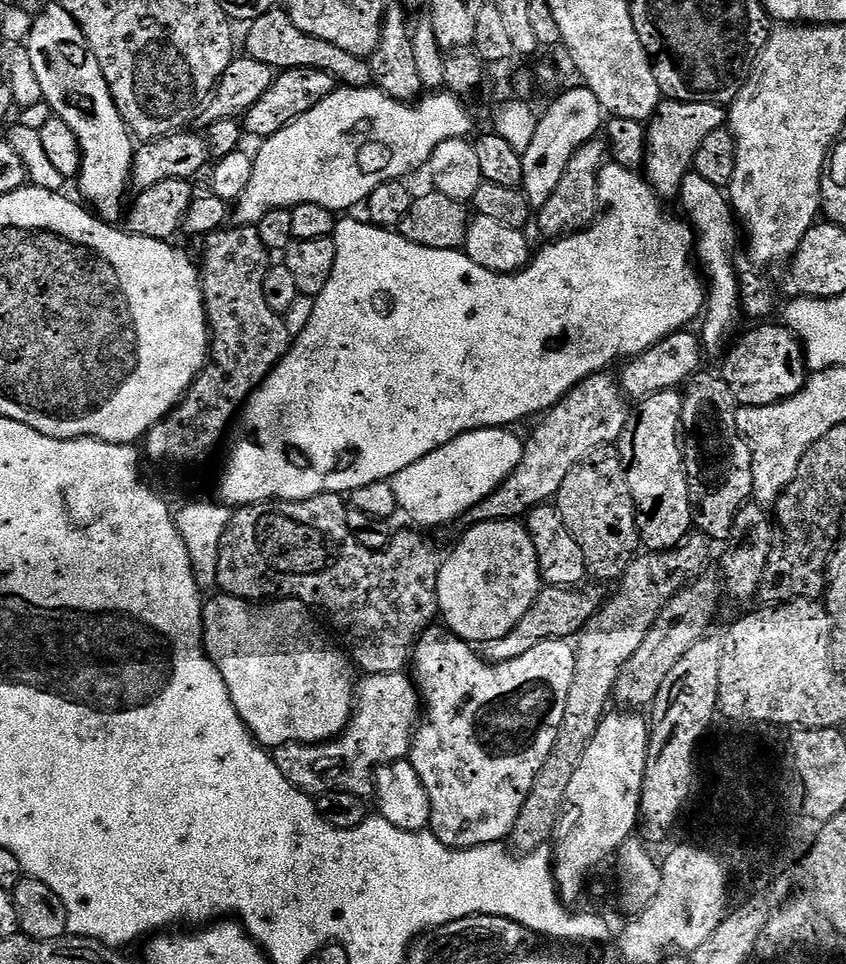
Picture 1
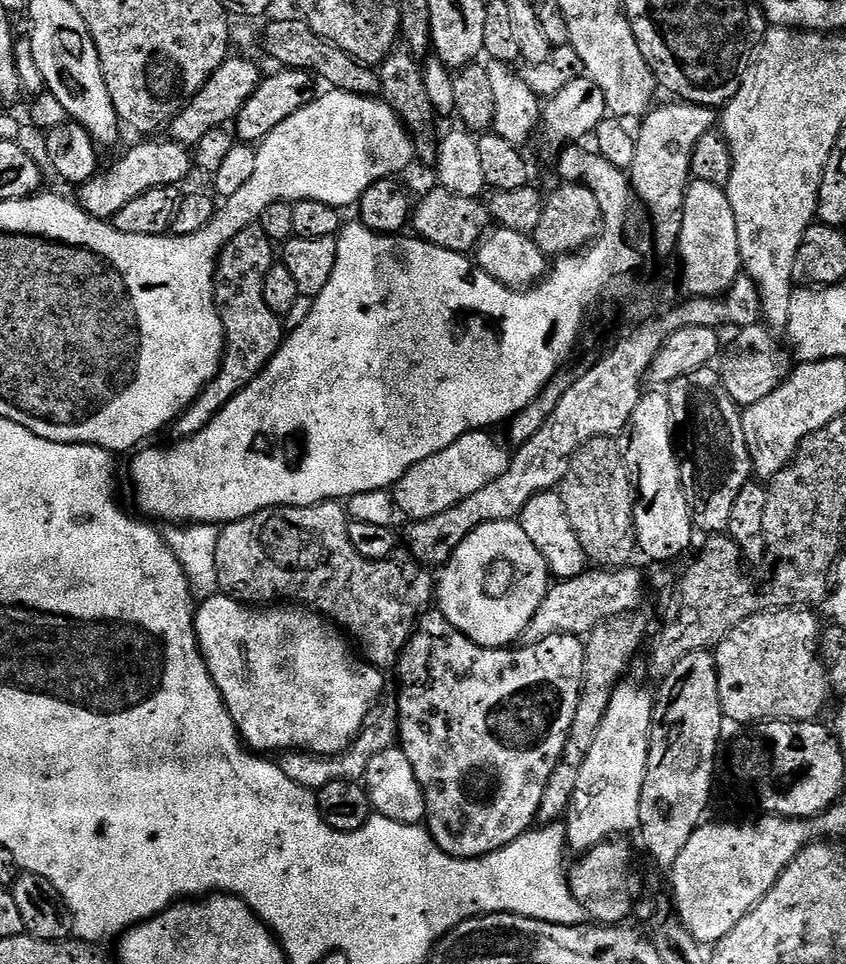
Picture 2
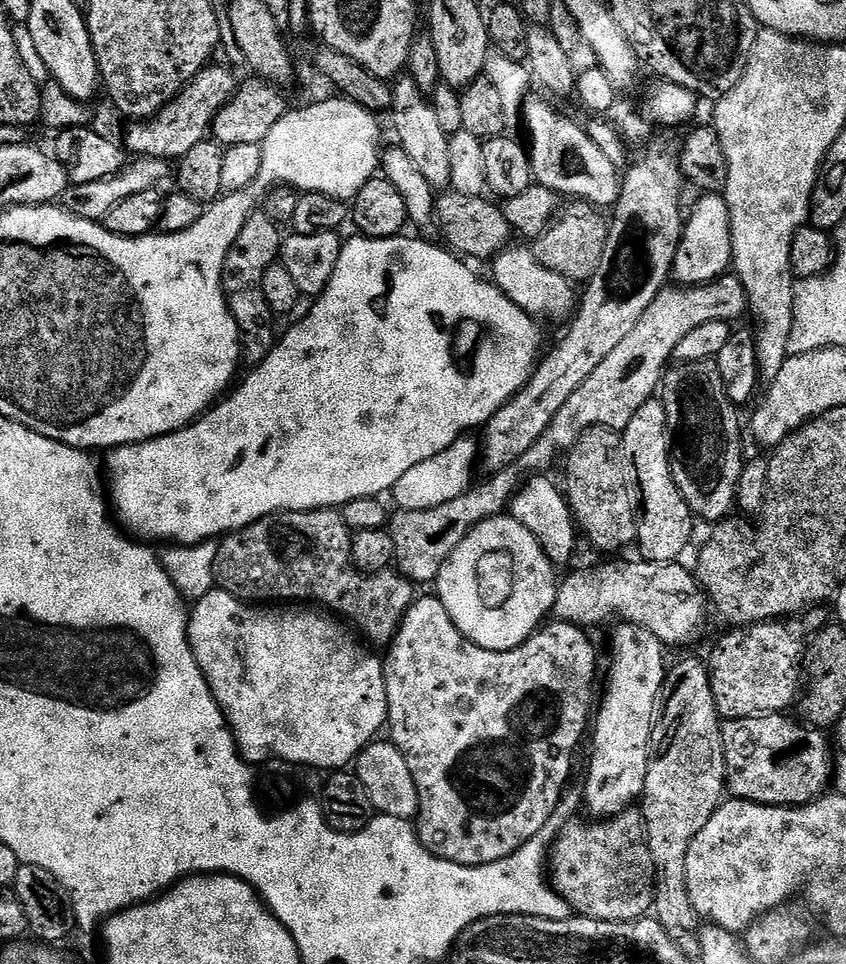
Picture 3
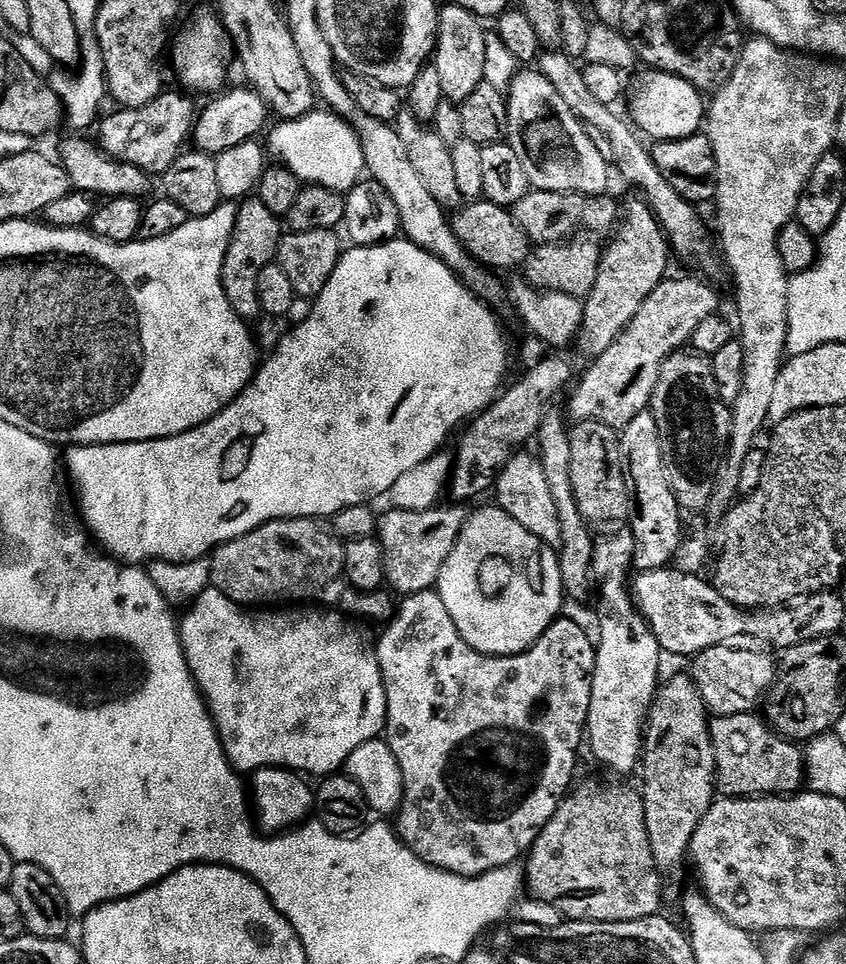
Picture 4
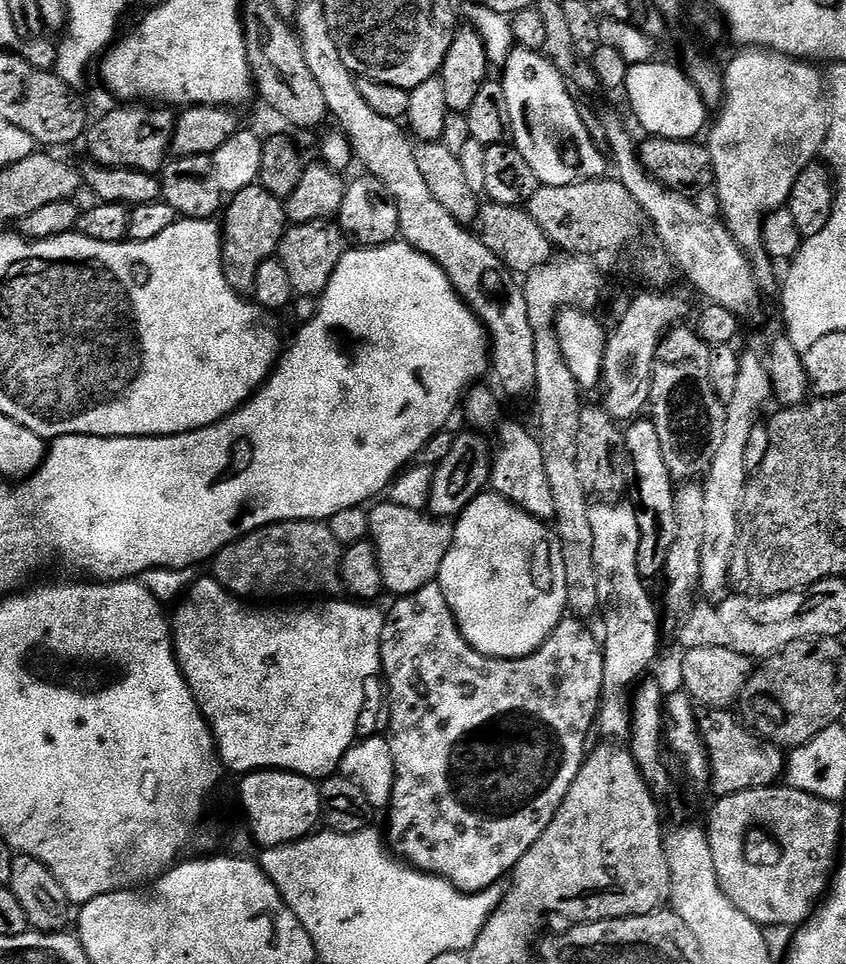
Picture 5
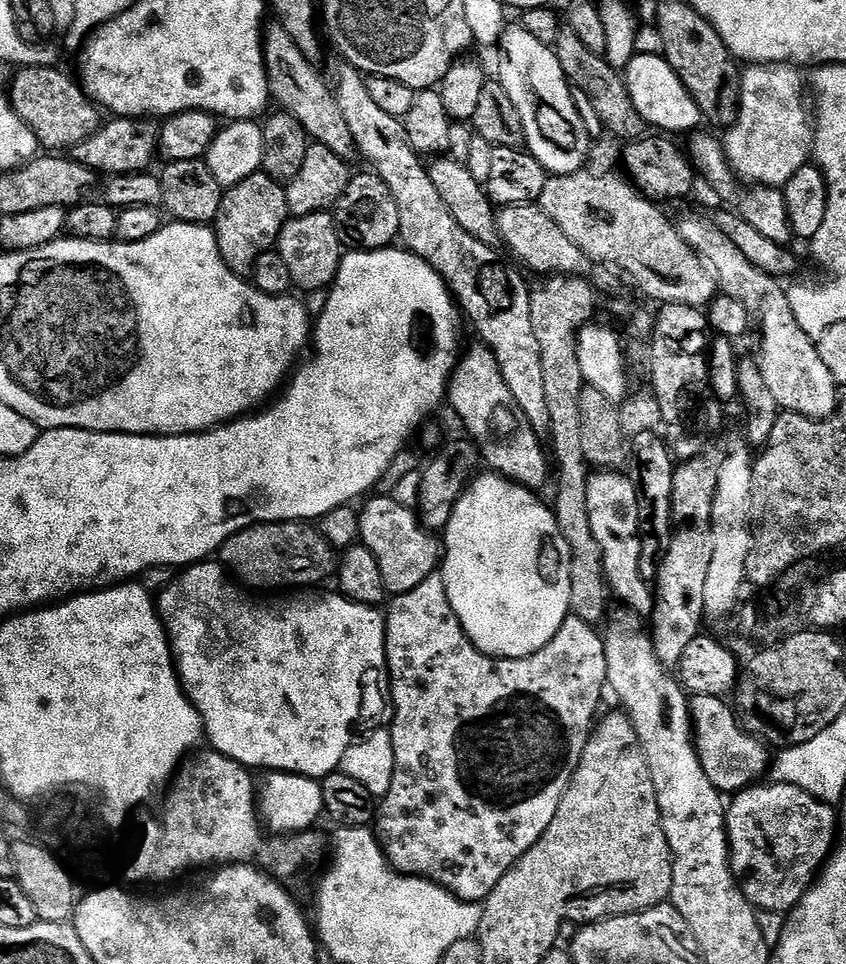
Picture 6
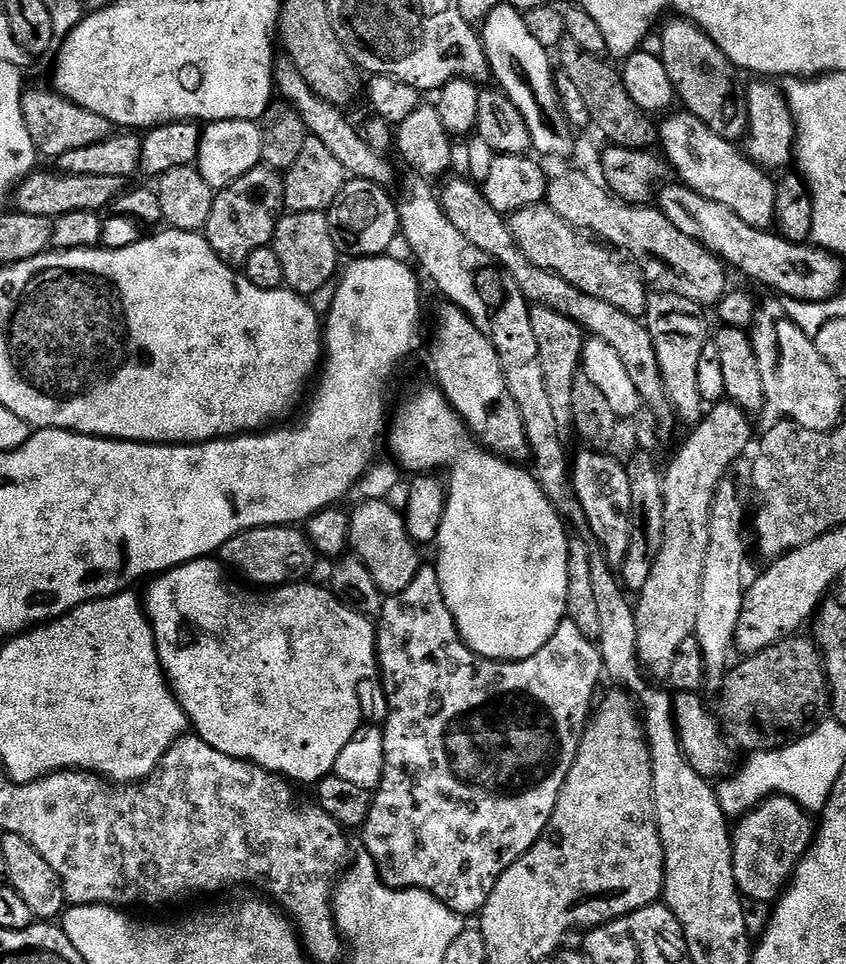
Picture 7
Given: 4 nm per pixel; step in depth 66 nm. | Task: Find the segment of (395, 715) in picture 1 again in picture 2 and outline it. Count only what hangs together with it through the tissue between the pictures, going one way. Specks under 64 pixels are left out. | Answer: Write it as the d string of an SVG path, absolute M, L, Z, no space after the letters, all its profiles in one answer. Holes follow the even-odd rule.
M377 711L364 725L364 731L349 744L348 749L339 756L314 756L311 752L288 750L279 757L278 763L282 774L290 778L290 782L298 782L298 786L319 790L325 788L330 782L350 780L363 781L366 766L370 766L370 758L374 754L382 754L387 748L393 747L398 740L398 720L395 715L388 712Z

